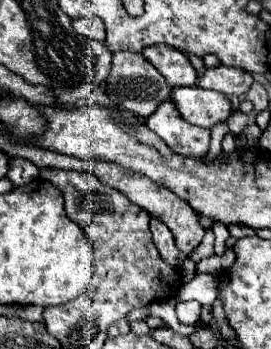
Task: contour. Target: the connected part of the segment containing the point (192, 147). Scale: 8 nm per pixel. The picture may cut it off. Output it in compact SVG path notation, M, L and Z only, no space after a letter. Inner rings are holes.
M170 100L162 102L154 114L146 120L148 128L158 134L166 146L182 156L206 156L208 144L210 144L210 130L208 128L198 128L186 122L180 112L176 110Z

